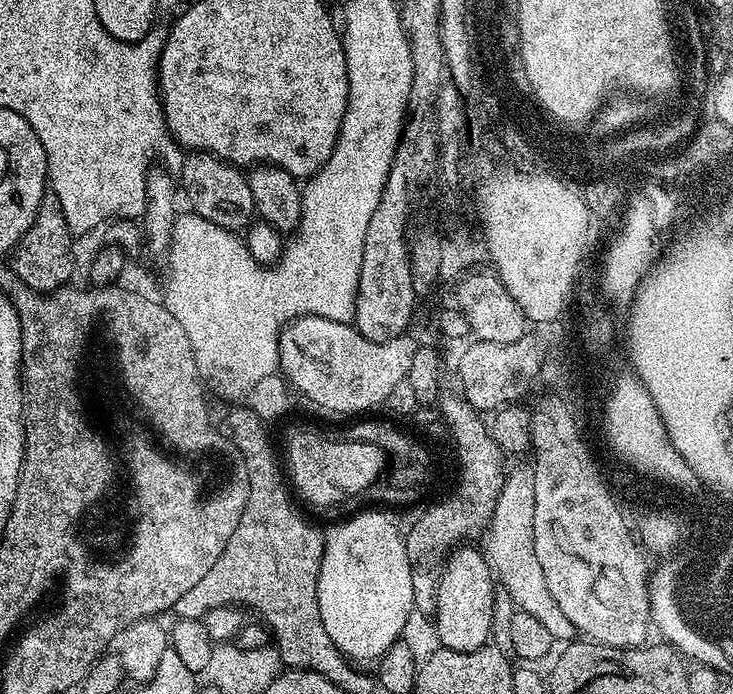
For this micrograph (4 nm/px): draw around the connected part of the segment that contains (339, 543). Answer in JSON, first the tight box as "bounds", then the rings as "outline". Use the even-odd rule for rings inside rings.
{"bounds":[319,508,414,661],"outline":[[[392,508],[366,510],[329,528],[324,534],[324,550],[319,566],[319,613],[330,640],[341,653],[353,661],[377,661],[390,645],[397,643],[414,612],[413,587],[410,585],[410,562],[406,551],[409,517],[400,511],[392,516]]]}

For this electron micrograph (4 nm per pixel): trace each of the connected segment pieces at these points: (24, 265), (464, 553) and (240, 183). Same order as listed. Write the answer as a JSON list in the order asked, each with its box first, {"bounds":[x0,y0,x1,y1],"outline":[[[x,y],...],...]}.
[{"bounds":[10,191,76,294],"outline":[[[45,191],[42,202],[38,206],[38,214],[34,214],[34,222],[30,230],[16,243],[10,253],[10,266],[26,286],[36,292],[51,294],[67,285],[76,268],[76,260],[72,257],[72,240],[74,234],[66,222],[66,214],[62,214],[62,206],[56,195]]]},{"bounds":[436,546,498,652],"outline":[[[461,546],[448,557],[436,591],[436,633],[443,647],[459,652],[485,647],[492,632],[492,619],[496,616],[498,584],[492,565],[481,549],[479,552],[472,547],[476,546]]]},{"bounds":[178,152,256,233],"outline":[[[192,152],[178,172],[182,196],[188,199],[187,207],[198,213],[206,222],[222,226],[228,232],[243,233],[256,216],[254,197],[250,194],[247,175],[233,164],[227,164],[209,152]]]}]

